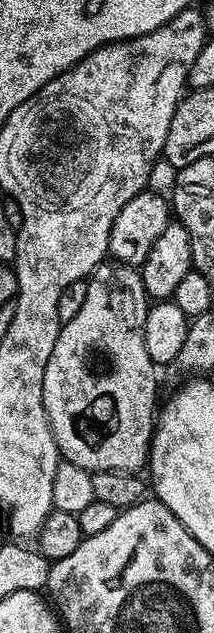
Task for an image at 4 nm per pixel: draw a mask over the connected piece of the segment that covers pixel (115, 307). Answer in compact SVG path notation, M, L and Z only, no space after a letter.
M103 264L94 271L93 277L87 282L85 304L81 304L81 312L73 316L73 320L62 323L57 336L57 344L53 344L53 356L49 356L49 364L45 364L45 380L43 381L43 403L51 431L55 434L62 457L66 461L77 464L83 470L129 470L139 472L148 465L151 453L151 435L155 433L157 421L157 402L155 406L155 370L156 363L151 361L149 352L145 352L145 336L143 325L149 309L147 290L143 287L142 273L136 267L122 264Z

